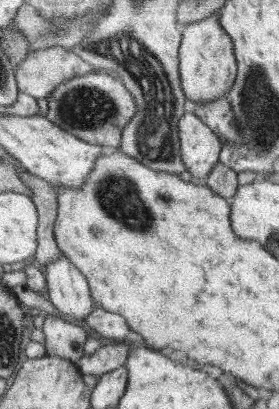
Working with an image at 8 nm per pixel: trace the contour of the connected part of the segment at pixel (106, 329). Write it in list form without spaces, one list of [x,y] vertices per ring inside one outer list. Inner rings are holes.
[[[97,304],[94,305],[94,311],[86,317],[84,324],[95,332],[95,336],[103,336],[114,342],[122,342],[131,330],[125,317]]]

